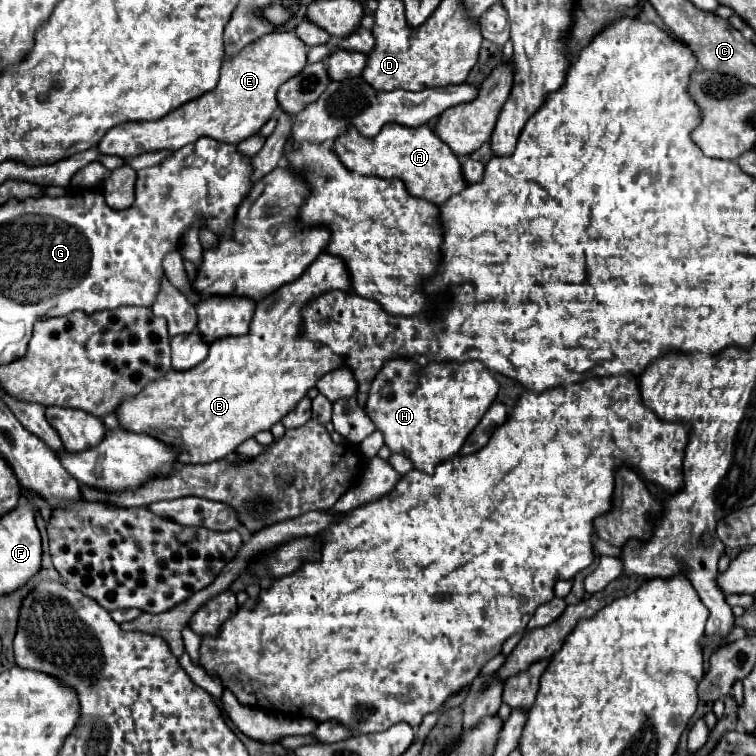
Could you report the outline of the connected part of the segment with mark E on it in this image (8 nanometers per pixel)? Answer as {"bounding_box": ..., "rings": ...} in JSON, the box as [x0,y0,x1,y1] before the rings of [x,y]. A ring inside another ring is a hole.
{"bounding_box":[97,32,307,158],"rings":[[[271,32],[259,40],[247,44],[239,54],[225,58],[221,66],[221,78],[215,90],[203,94],[203,98],[191,100],[185,106],[169,112],[163,120],[147,124],[121,124],[111,128],[97,144],[99,154],[133,158],[145,152],[179,150],[185,144],[193,144],[207,136],[225,144],[239,144],[257,134],[261,126],[271,120],[279,108],[277,90],[291,76],[299,74],[307,64],[307,46],[295,36],[295,32]]]}

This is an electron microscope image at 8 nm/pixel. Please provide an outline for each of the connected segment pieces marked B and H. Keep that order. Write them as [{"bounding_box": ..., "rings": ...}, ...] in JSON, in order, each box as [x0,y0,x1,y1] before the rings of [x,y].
[{"bounding_box":[115,252,351,464],"rings":[[[321,252],[319,258],[303,272],[303,276],[297,282],[289,282],[271,296],[257,302],[255,316],[251,320],[251,328],[247,334],[215,340],[209,348],[209,356],[195,368],[185,372],[171,370],[163,378],[147,384],[139,392],[139,396],[123,400],[115,410],[121,428],[137,434],[149,434],[177,448],[179,452],[177,462],[181,464],[207,464],[223,460],[225,456],[233,454],[241,442],[253,438],[261,430],[269,430],[287,412],[291,412],[291,408],[295,408],[295,404],[307,394],[309,388],[317,384],[317,380],[323,374],[341,366],[343,360],[331,354],[331,350],[325,344],[311,342],[299,334],[301,310],[303,304],[311,300],[311,296],[319,296],[329,290],[349,290],[349,288],[351,280],[345,264],[337,260],[337,256]]]},{"bounding_box":[365,360,499,474],"rings":[[[391,360],[373,380],[365,408],[371,420],[375,422],[377,430],[383,432],[389,450],[405,454],[413,462],[415,470],[431,474],[439,462],[459,452],[465,438],[479,424],[483,414],[489,410],[489,406],[495,402],[497,390],[499,390],[497,380],[479,360],[471,360],[463,364],[429,362],[427,366],[421,366],[413,360]]]}]

